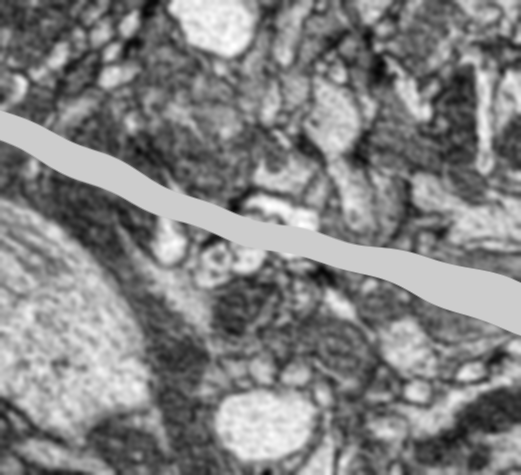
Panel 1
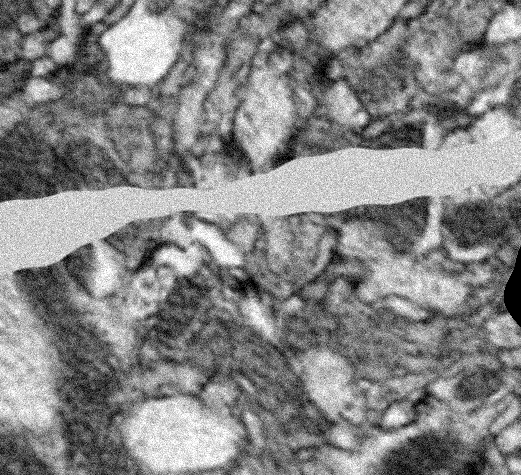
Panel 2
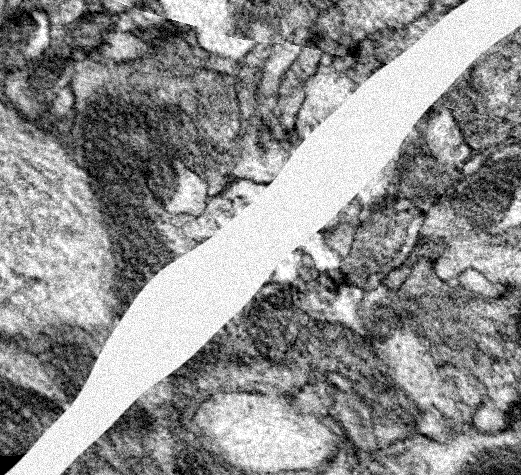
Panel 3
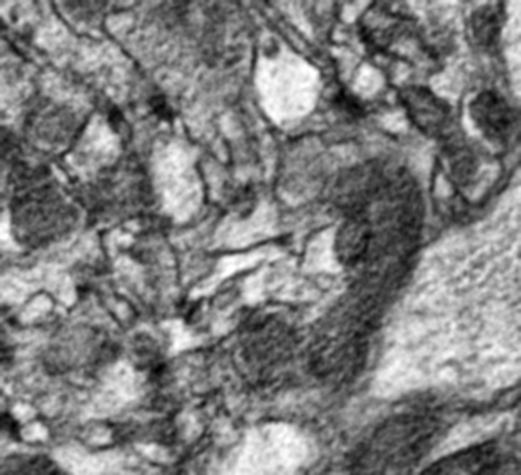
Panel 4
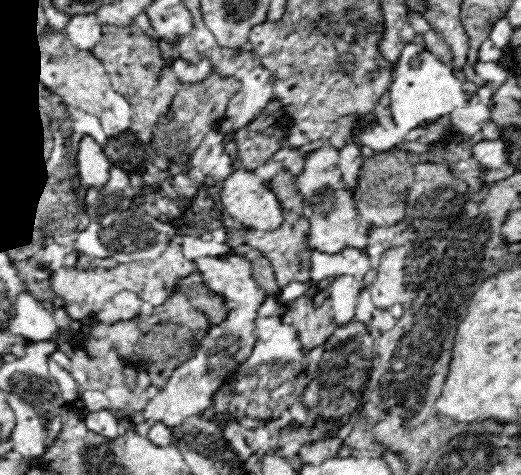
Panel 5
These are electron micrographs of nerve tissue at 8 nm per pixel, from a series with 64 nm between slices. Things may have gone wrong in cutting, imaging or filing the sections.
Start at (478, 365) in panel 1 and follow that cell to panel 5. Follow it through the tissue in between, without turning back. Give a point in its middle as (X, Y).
(103, 423)

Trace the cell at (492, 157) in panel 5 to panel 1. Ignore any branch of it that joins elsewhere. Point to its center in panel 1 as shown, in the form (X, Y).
(111, 76)

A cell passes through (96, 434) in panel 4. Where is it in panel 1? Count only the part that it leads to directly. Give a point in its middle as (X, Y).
(418, 391)

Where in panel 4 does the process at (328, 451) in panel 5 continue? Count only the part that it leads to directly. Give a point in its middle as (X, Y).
(257, 408)

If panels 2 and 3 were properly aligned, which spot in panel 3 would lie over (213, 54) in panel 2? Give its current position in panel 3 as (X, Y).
(268, 25)

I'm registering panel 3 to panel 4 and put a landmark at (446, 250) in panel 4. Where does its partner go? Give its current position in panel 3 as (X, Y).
(54, 166)

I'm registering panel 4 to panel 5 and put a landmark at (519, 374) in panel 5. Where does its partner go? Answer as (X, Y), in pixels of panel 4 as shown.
(466, 342)

